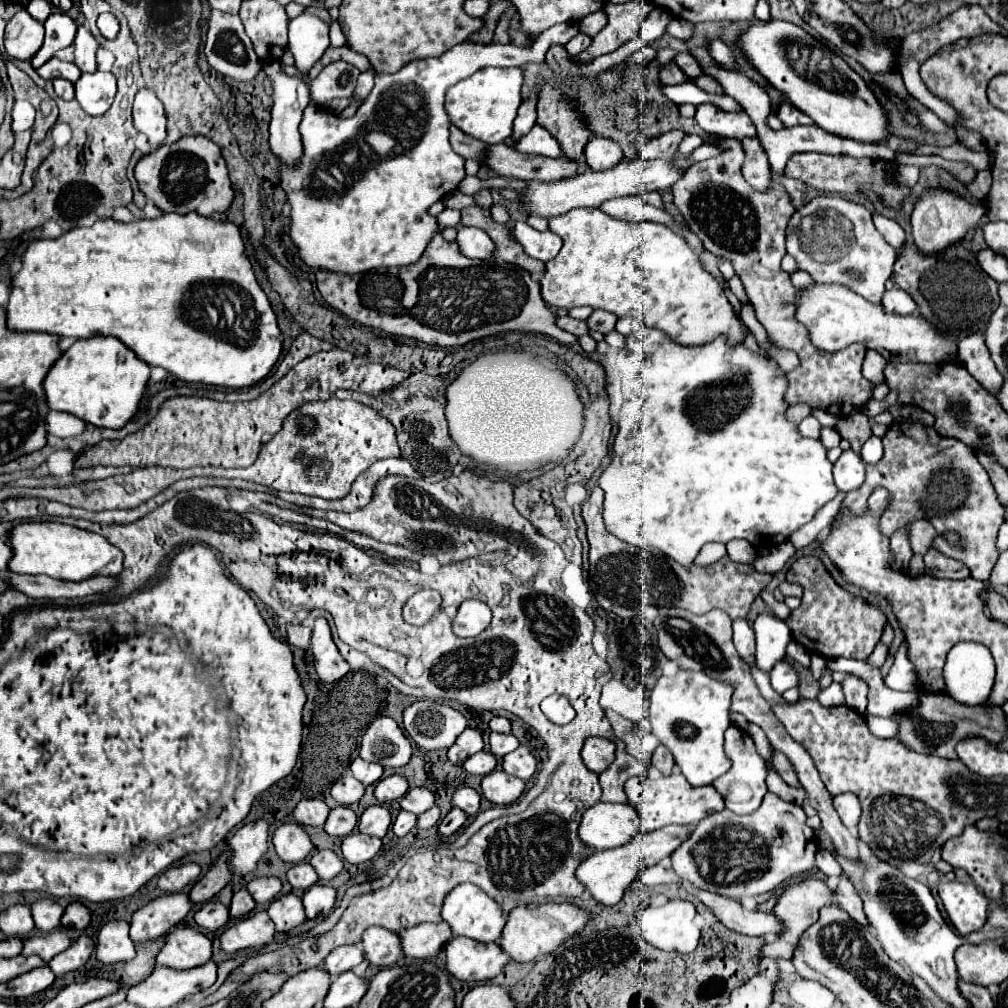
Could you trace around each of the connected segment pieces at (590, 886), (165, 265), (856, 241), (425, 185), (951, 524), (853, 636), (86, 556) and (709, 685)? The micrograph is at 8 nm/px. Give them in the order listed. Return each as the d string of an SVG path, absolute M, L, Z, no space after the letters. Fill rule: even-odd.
M669 825L663 829L657 829L653 833L639 833L633 837L629 843L609 849L609 851L597 851L589 855L577 869L575 877L585 885L585 889L591 893L591 897L601 903L601 905L615 905L621 901L625 889L637 879L637 873L645 867L651 867L659 863L661 859L669 857L691 833L693 827L679 827L679 825Z
M163 213L161 217L153 219L153 221L147 221L147 219L139 219L139 221L131 221L131 223L117 223L113 219L99 219L95 225L91 227L75 227L67 233L63 233L59 239L37 239L37 241L31 241L27 251L23 253L21 257L21 271L13 275L11 279L11 295L9 295L9 303L5 307L7 311L7 327L11 331L41 331L41 333L49 333L49 335L57 335L57 337L77 337L77 339L89 339L89 337L95 337L95 335L111 335L111 337L117 337L121 343L125 343L129 349L133 349L133 353L137 353L137 357L141 361L145 361L147 365L153 365L153 367L163 367L167 369L171 375L175 375L177 379L181 381L187 381L187 383L205 383L205 385L219 385L219 387L251 387L255 383L259 383L261 379L267 377L267 373L273 369L273 365L277 363L279 355L281 355L281 341L279 341L279 327L277 327L277 319L275 319L275 313L267 301L267 295L263 293L263 289L259 287L259 283L255 281L255 273L253 273L253 267L245 255L245 245L243 245L243 239L239 235L239 229L229 223L229 221L213 221L213 219L207 219L199 213L187 213L187 215L177 215L177 213ZM207 281L225 281L225 283L235 283L239 285L247 295L251 295L253 299L253 309L257 309L257 317L253 317L253 321L249 321L249 313L245 313L245 319L247 321L235 321L239 325L235 325L231 331L235 333L235 337L227 337L227 335L215 335L211 333L209 329L203 327L203 321L199 323L193 323L193 319L189 319L187 315L191 311L185 309L185 293L197 285L197 283L207 283ZM255 303L265 303L265 311L263 307L259 309Z
M841 195L813 197L789 219L785 243L787 253L795 257L797 265L817 283L839 283L853 289L871 303L881 303L885 281L893 273L897 253L893 253L893 247L881 237L881 233L877 233L871 213L863 205L843 199ZM845 269L859 269L863 281L851 281L847 275L843 275Z
M561 23L561 25L555 25L555 27L551 27L549 31L545 31L545 33L541 33L537 39L535 39L535 43L531 45L531 47L517 47L517 45L501 45L501 43L491 43L491 45L481 45L481 43L473 43L473 41L465 41L465 43L459 43L459 45L455 45L455 47L451 47L449 51L445 51L443 55L439 55L439 57L429 57L429 59L415 59L415 61L411 61L411 63L407 63L403 69L399 69L397 73L391 73L391 75L377 75L375 77L375 87L373 87L373 91L369 93L369 97L365 99L365 103L357 109L357 113L351 117L351 119L343 119L343 117L337 117L337 115L333 115L333 113L329 113L329 111L325 111L323 107L315 107L313 103L311 105L307 105L307 109L305 109L305 113L303 113L303 121L301 121L301 125L299 125L299 133L301 133L301 141L303 141L303 157L301 157L301 161L297 163L297 167L295 165L287 165L287 163L283 163L281 159L279 159L279 169L277 169L277 177L279 177L279 183L281 183L281 187L283 187L283 191L287 193L287 203L291 205L291 223L289 223L289 237L291 237L291 241L293 241L293 245L295 245L295 249L297 249L297 253L299 253L299 257L301 257L301 261L305 263L305 265L309 265L311 269L325 269L325 271L333 271L333 273L345 273L345 275L355 275L355 273L365 273L365 271L371 271L371 269L377 269L377 267L403 267L403 265L409 265L409 263L417 263L419 259L421 259L421 253L425 251L425 247L429 245L429 241L433 239L433 235L439 231L439 225L437 225L437 219L435 217L431 217L429 215L429 207L435 203L435 201L439 201L441 197L445 197L447 193L453 193L455 189L457 189L457 185L465 179L465 159L461 159L461 155L457 155L453 149L451 149L451 143L449 143L449 117L447 117L447 113L445 113L445 109L443 109L443 103L445 103L445 91L453 85L453 83L457 83L459 79L465 79L465 77L469 77L469 75L473 75L475 71L479 71L479 69L483 69L483 67L519 67L519 65L525 65L525 63L543 63L545 61L545 53L547 53L547 49L549 47L553 47L553 45L565 45L567 41L571 41L575 35L579 33L579 25L577 23ZM369 131L385 131L387 135L391 135L397 143L401 143L401 155L391 155L391 157L381 157L381 155L375 155L375 151L363 141L365 139L365 133L369 133ZM347 153L347 173L345 173L345 183L339 183L337 179L329 179L329 175L325 175L327 179L319 179L319 169L323 169L323 171L327 171L331 165L337 165L333 159L335 159L335 155L345 155ZM349 157L361 157L361 167L357 167L355 165L355 161L353 161L353 167L349 165Z
M893 423L883 437L885 455L879 463L867 465L867 479L857 489L847 493L843 509L853 513L865 513L867 499L873 489L887 487L893 495L891 505L881 515L881 531L893 535L905 523L915 519L927 519L937 529L933 547L943 555L963 561L971 569L971 577L987 581L997 559L997 531L1005 519L1005 509L997 499L997 493L989 481L987 471L979 465L975 453L961 441L941 437L933 427L921 423ZM955 531L959 545L951 545L943 535Z
M809 555L797 559L791 565L791 569L787 571L787 581L793 581L803 587L801 607L795 609L787 619L793 639L799 645L803 645L809 653L813 651L825 655L827 659L847 657L863 661L873 653L887 623L881 609L871 607L867 601L843 591L827 573L823 563Z
M19 523L9 533L9 547L13 549L13 557L9 559L9 569L13 573L49 575L63 581L83 581L95 575L113 577L123 569L123 553L105 537L63 523Z
M681 669L673 677L661 677L651 693L649 721L653 735L669 747L677 767L695 787L711 785L727 773L731 761L723 751L723 733L731 725L729 705L733 689L727 683L705 677L701 671Z

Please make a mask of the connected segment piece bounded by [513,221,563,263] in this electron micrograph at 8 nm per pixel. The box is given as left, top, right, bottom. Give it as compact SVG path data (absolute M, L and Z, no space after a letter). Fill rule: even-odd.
M515 221L513 237L523 245L523 249L529 257L539 259L543 263L557 257L563 247L563 241L557 235L553 235L551 231L541 233L541 231L529 227L525 221Z

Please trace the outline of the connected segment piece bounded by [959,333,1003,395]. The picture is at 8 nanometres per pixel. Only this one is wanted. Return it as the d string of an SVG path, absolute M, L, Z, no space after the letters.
M973 333L959 341L959 361L983 385L987 393L995 395L999 391L1003 377L995 369L985 345L985 337L981 333Z

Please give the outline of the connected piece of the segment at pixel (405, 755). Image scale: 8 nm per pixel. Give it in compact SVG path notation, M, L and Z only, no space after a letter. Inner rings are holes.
M379 717L369 725L367 733L363 735L359 757L369 763L381 763L383 767L403 767L411 757L411 743L391 717Z

